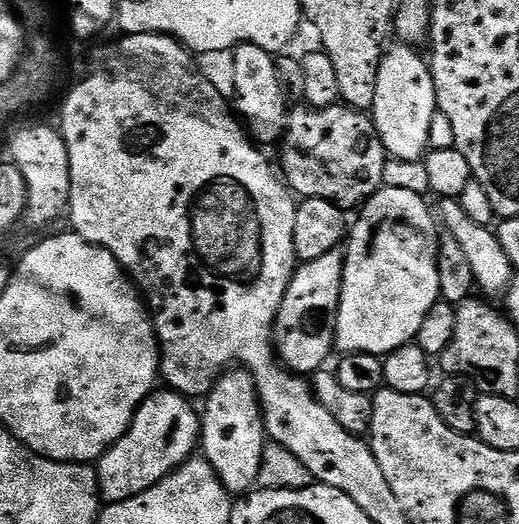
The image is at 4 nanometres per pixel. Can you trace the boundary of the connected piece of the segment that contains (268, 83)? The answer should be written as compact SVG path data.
M244 42L235 47L230 58L231 66L235 69L231 74L231 82L235 85L233 106L238 117L245 123L248 135L260 147L268 148L274 142L276 145L283 137L289 117L289 99L281 88L281 80L277 80L276 55L265 52L265 48Z

